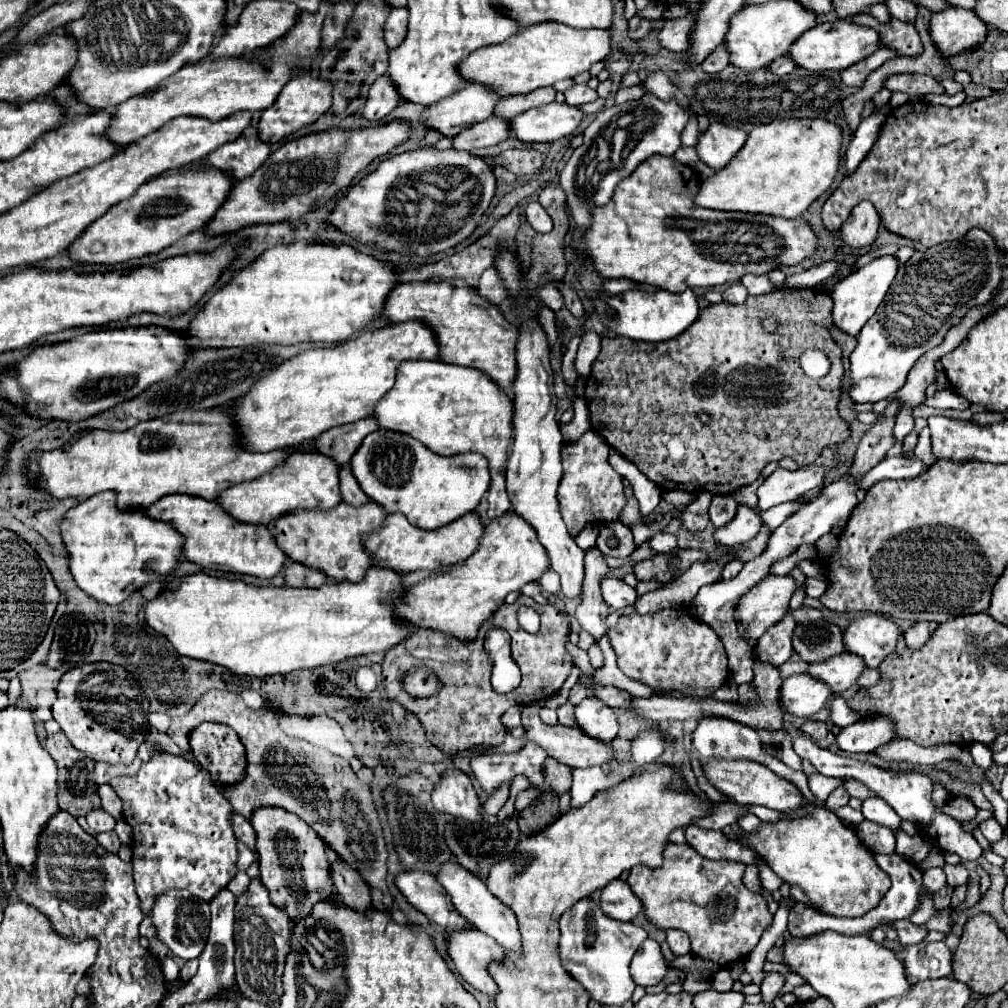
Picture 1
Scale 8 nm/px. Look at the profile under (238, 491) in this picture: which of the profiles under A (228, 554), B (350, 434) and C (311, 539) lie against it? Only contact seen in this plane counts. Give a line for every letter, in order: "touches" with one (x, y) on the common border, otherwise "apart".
A: touches (235, 518)
B: touches (327, 456)
C: touches (302, 509)

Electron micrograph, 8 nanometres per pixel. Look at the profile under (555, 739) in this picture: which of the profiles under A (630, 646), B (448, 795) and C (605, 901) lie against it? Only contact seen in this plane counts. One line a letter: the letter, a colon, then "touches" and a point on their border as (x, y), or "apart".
A: apart
B: apart
C: apart

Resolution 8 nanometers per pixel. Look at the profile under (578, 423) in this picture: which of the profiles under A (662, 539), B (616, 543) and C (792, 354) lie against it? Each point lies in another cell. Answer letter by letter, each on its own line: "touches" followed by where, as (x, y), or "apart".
A: apart
B: apart
C: touches (588, 413)

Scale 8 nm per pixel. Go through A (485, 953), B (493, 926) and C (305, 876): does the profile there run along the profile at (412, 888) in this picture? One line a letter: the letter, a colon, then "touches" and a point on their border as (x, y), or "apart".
A: touches (458, 930)
B: touches (452, 901)
C: apart

